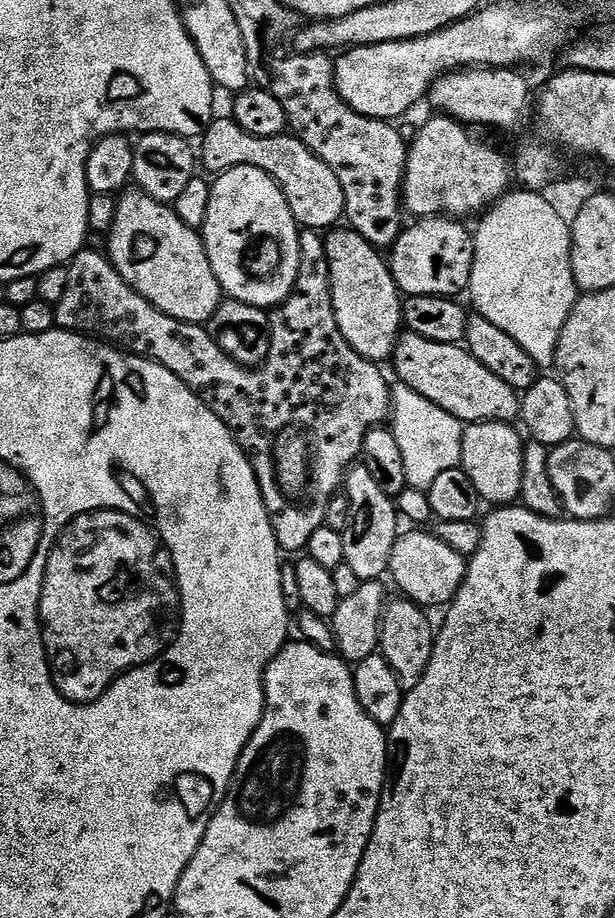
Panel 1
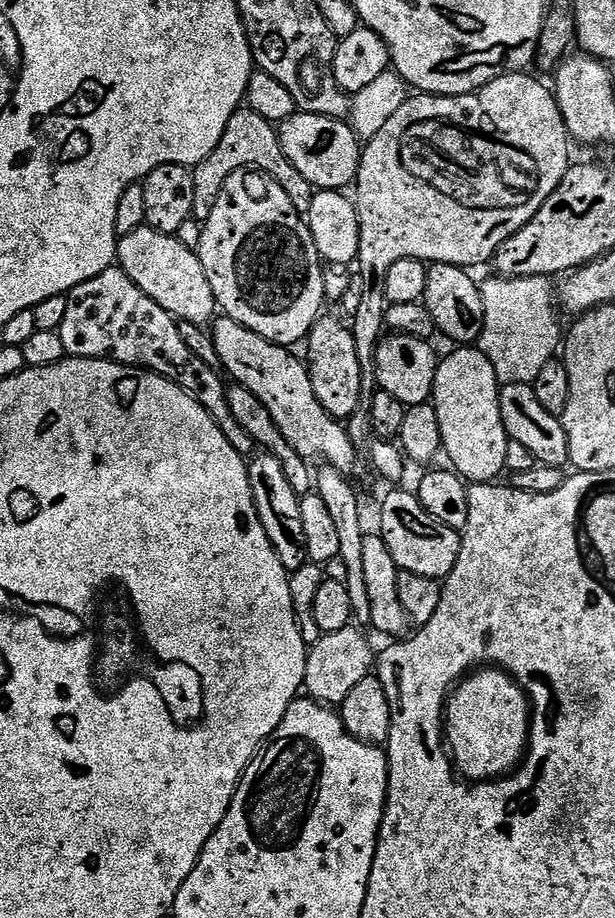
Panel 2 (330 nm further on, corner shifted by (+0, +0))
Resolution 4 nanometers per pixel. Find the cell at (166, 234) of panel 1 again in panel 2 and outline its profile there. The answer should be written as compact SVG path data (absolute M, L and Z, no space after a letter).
M227 318L211 325L210 335L217 347L220 368L233 376L235 383L244 387L266 406L278 430L289 440L294 450L306 461L324 460L327 467L352 474L356 468L358 447L348 437L348 429L339 419L327 413L322 402L315 397L311 374L303 359L291 356L283 344L271 344L266 338L254 334L246 326Z

